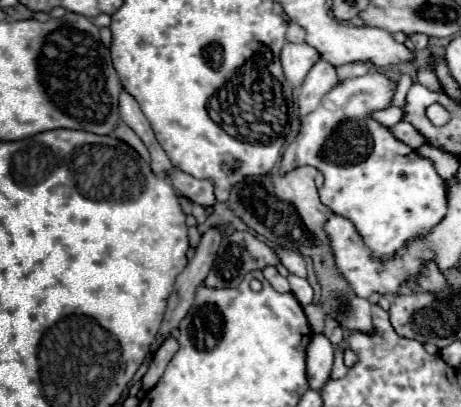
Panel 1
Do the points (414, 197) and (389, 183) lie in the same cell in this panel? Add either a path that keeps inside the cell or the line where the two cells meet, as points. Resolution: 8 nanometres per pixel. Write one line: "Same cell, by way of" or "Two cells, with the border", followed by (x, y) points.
Same cell, by way of (402, 188)

